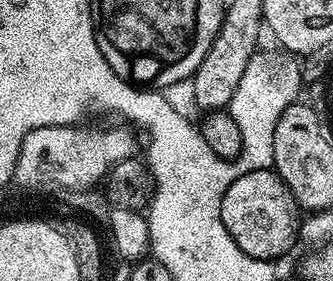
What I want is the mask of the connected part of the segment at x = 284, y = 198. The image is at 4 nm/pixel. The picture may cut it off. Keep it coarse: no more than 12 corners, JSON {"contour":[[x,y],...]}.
{"contour":[[271,168],[224,192],[230,233],[275,262],[298,241],[298,204]]}

